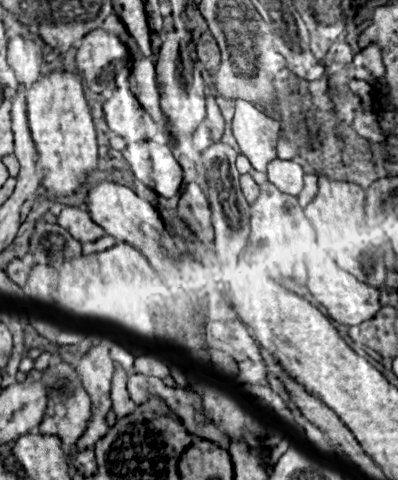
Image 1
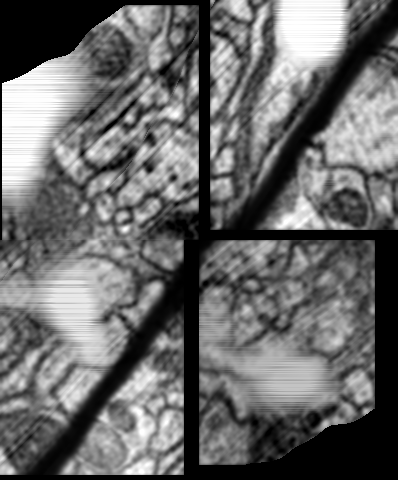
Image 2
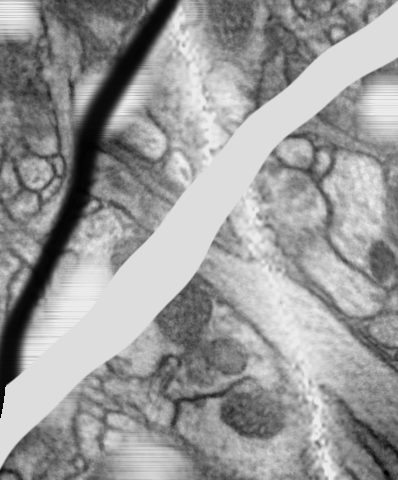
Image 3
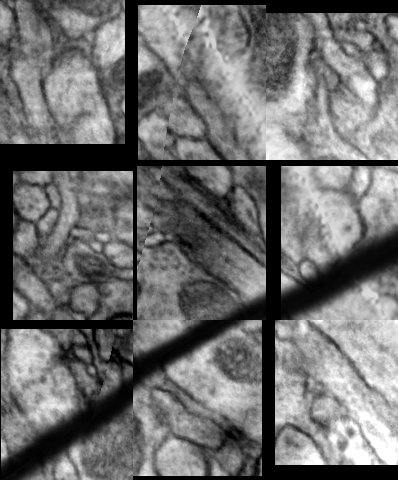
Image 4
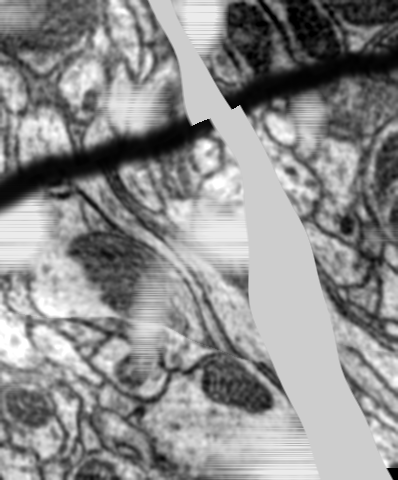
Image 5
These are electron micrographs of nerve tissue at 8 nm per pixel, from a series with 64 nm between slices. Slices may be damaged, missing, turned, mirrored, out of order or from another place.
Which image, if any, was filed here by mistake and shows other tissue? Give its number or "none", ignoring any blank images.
none

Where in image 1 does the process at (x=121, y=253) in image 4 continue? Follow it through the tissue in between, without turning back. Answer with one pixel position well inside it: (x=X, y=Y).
(x=78, y=223)

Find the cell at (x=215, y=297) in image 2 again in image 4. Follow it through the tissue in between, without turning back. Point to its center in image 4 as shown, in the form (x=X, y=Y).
(x=84, y=297)

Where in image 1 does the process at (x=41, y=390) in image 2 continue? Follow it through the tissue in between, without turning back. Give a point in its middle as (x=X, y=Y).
(x=143, y=78)

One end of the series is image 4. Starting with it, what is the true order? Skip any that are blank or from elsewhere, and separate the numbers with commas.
4, 3, 1, 5, 2

